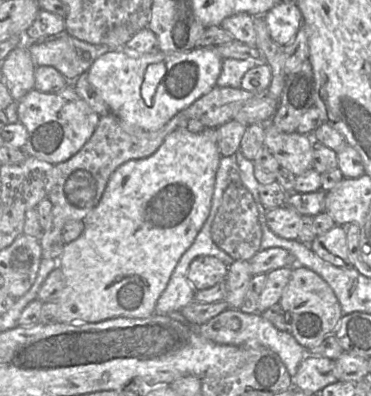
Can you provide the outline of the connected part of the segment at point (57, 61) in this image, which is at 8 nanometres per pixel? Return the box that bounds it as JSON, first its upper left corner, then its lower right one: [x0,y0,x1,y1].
[29,32,112,83]

